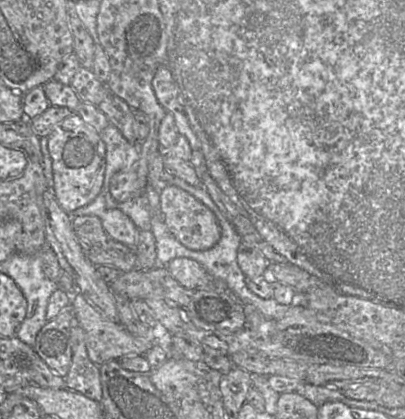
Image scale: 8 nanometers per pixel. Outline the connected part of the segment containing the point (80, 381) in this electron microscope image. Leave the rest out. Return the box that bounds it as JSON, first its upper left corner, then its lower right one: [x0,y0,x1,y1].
[64,317,102,402]

